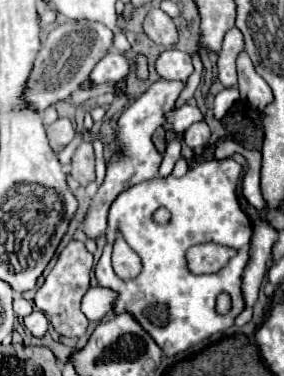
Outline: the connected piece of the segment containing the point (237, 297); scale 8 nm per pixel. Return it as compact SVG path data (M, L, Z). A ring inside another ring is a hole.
M211 159L189 169L187 175L179 179L169 175L165 179L139 183L123 191L109 209L107 241L103 255L95 265L95 277L99 285L119 293L115 313L133 313L165 355L185 351L209 335L231 327L233 319L245 307L241 295L241 273L249 259L251 223L237 201L239 179L241 165L235 159ZM159 207L165 207L171 213L171 221L167 225L153 221L153 213ZM116 233L123 235L127 245L143 261L139 277L131 281L121 281L111 267L111 251ZM197 243L219 243L233 247L237 253L219 273L191 275L185 271L185 251ZM221 293L231 297L231 309L225 315L219 315L215 309L217 297Z

